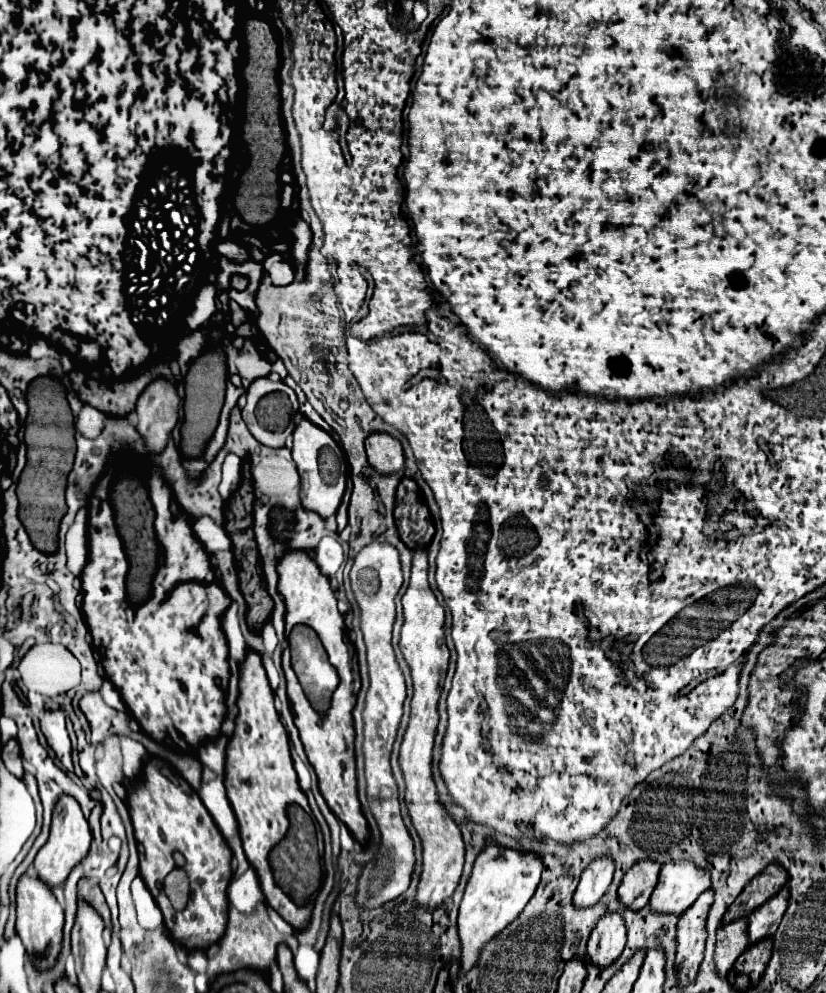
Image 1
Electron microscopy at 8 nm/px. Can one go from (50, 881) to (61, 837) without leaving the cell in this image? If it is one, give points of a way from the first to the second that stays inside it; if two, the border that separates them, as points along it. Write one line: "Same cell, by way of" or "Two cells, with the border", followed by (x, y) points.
Same cell, by way of (56, 859)

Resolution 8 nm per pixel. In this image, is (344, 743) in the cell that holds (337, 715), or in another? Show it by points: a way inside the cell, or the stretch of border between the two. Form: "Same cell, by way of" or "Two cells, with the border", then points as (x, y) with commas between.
Same cell, by way of (340, 742)

